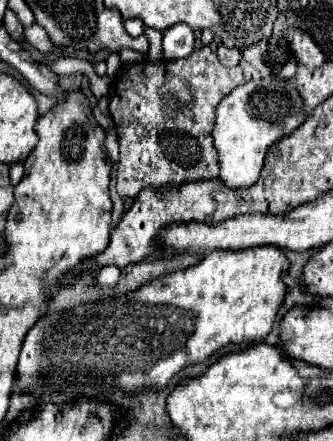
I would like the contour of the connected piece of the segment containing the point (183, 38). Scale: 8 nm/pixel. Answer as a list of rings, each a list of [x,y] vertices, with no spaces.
[[[174,24],[174,28],[168,28],[162,32],[162,50],[164,60],[178,60],[186,58],[194,50],[194,32],[186,24]]]

